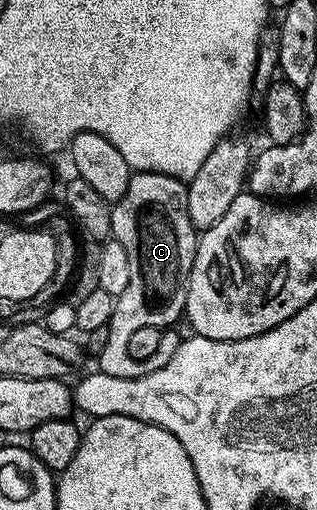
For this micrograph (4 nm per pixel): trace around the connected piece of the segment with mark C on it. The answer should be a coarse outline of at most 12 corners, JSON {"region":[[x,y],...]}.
{"region":[[134,172],[112,206],[131,283],[100,372],[139,327],[182,320],[199,240],[186,182]]}

